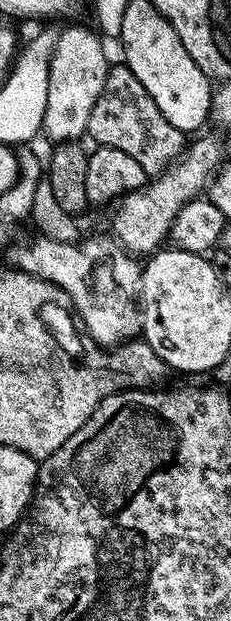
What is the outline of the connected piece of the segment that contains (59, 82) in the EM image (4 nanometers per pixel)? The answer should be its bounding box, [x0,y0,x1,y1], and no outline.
[41,25,111,143]

